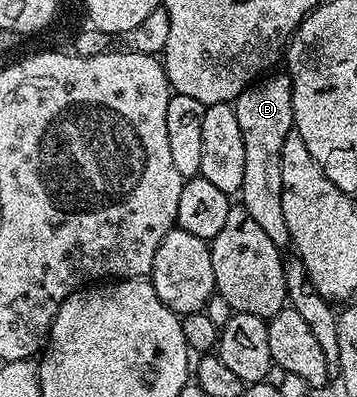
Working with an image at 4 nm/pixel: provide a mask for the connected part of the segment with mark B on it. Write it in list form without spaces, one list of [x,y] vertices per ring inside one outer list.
[[[288,74],[266,76],[256,80],[243,90],[233,102],[239,131],[243,134],[244,169],[239,203],[251,219],[259,224],[277,249],[285,251],[292,241],[283,216],[283,177],[280,170],[280,156],[283,141],[293,131],[294,107],[293,88]]]

